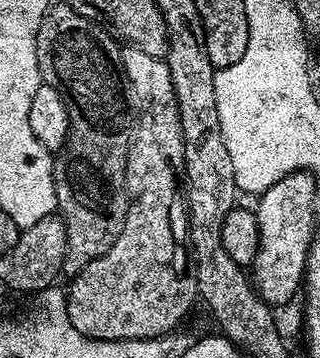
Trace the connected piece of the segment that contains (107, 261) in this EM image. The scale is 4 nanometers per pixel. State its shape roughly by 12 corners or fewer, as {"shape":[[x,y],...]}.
{"shape":[[121,47],[139,112],[123,233],[68,280],[92,339],[168,336],[199,299],[169,66]]}

